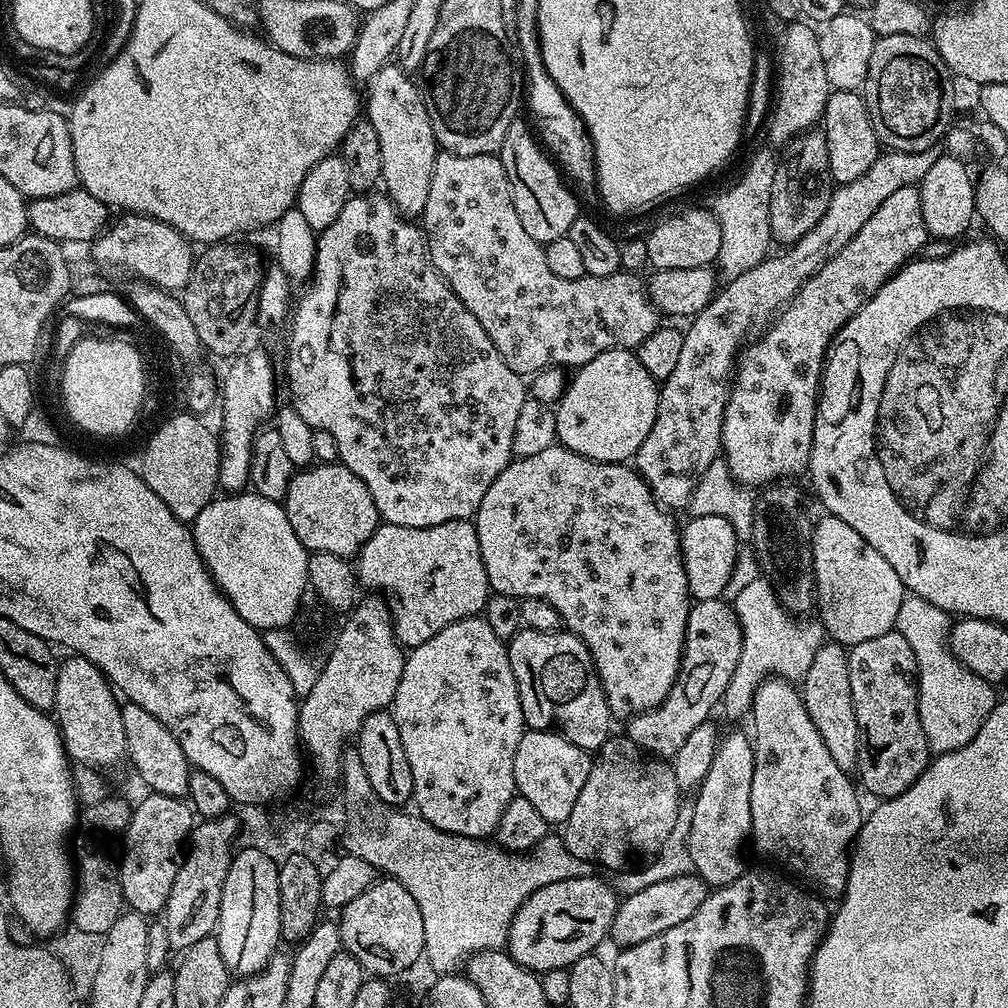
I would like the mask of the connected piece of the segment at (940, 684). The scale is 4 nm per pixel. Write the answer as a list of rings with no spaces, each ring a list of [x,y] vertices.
[[[905,595],[898,610],[895,631],[910,642],[916,655],[918,714],[929,749],[939,754],[966,746],[966,742],[970,742],[974,734],[982,730],[982,722],[986,722],[992,708],[998,703],[997,689],[958,662],[948,647],[949,613],[934,602],[926,602],[926,598],[921,596]]]

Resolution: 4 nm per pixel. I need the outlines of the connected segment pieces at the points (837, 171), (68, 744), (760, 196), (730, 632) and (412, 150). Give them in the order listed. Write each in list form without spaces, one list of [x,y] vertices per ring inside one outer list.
[[[829,91],[828,100],[824,104],[822,131],[830,154],[832,179],[837,185],[849,184],[862,174],[866,174],[866,170],[874,166],[877,156],[882,151],[868,107],[859,91]]]
[[[75,654],[67,658],[69,660],[59,665],[56,674],[56,707],[54,709],[54,719],[60,725],[60,737],[64,739],[64,751],[73,761],[89,764],[99,770],[107,770],[106,768],[111,764],[118,763],[120,759],[123,761],[128,750],[126,726],[122,722],[124,710],[121,701],[108,677],[99,668],[95,668],[89,660]]]
[[[758,153],[749,168],[741,174],[740,181],[730,185],[716,200],[714,211],[722,230],[722,246],[718,246],[715,263],[720,264],[718,272],[725,281],[738,278],[738,274],[760,264],[769,255],[768,244],[773,243],[770,230],[770,194],[777,163],[777,157],[772,157],[770,153]]]
[[[723,599],[698,600],[688,615],[688,636],[684,639],[684,658],[670,694],[649,712],[639,712],[627,721],[626,736],[656,758],[673,758],[686,738],[713,715],[712,707],[723,701],[735,674],[743,646],[743,631],[731,603]]]
[[[389,62],[367,85],[366,118],[377,131],[382,153],[382,186],[392,204],[406,218],[419,217],[425,208],[429,194],[433,164],[438,155],[436,135],[430,122],[426,96],[416,89],[413,77],[400,67]]]

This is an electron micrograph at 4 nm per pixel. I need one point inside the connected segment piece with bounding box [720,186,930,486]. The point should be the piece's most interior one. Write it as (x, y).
(769, 418)

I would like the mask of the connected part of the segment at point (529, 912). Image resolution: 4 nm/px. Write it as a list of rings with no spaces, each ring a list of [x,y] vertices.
[[[577,874],[569,880],[542,886],[516,912],[508,932],[506,951],[524,968],[537,974],[572,967],[578,958],[595,953],[612,931],[618,895],[604,880]]]

